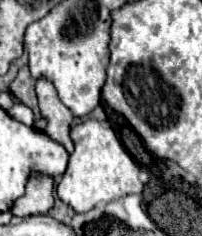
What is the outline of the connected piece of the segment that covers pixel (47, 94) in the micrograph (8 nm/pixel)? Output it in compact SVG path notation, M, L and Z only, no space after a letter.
M38 79L36 81L36 93L38 93L38 105L40 105L40 113L48 119L48 127L46 133L60 141L68 153L72 153L72 141L70 141L70 125L72 125L72 111L68 111L68 107L64 107L64 103L60 103L60 97L56 95L56 89L52 87L52 83L48 83L48 79Z

